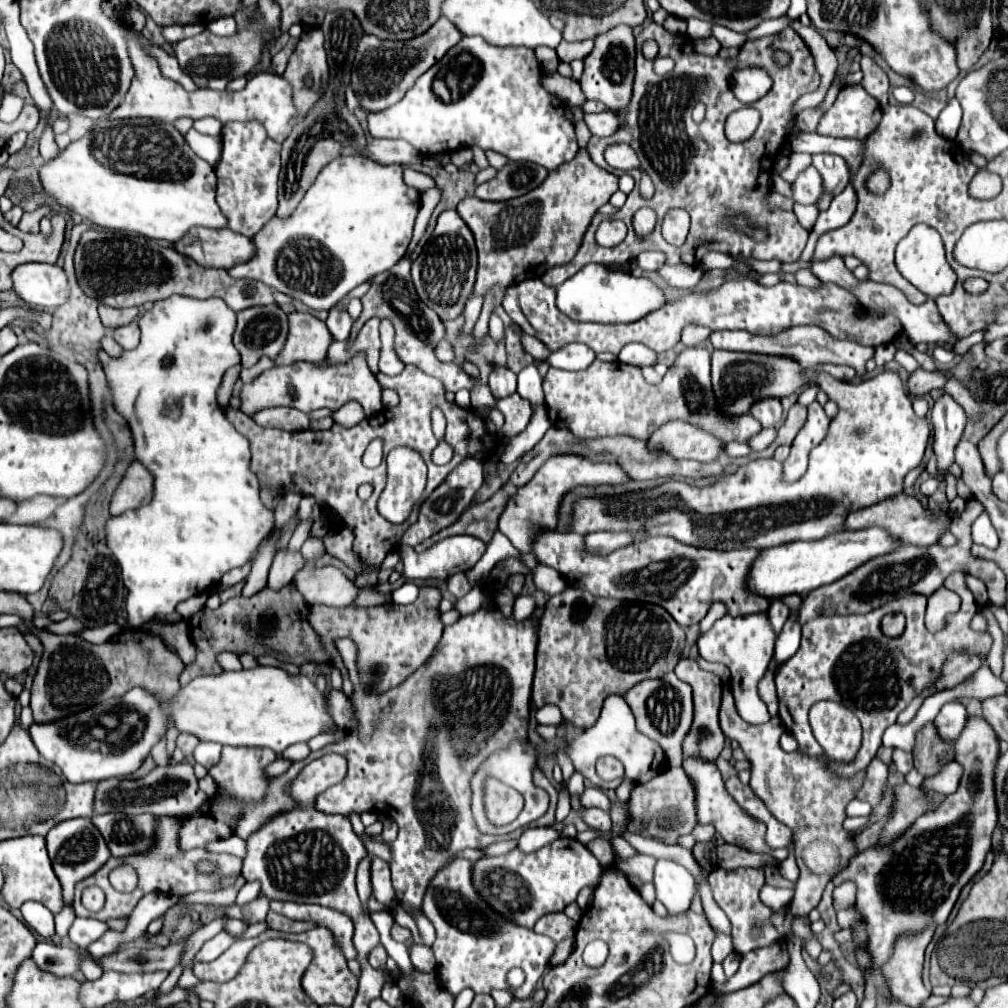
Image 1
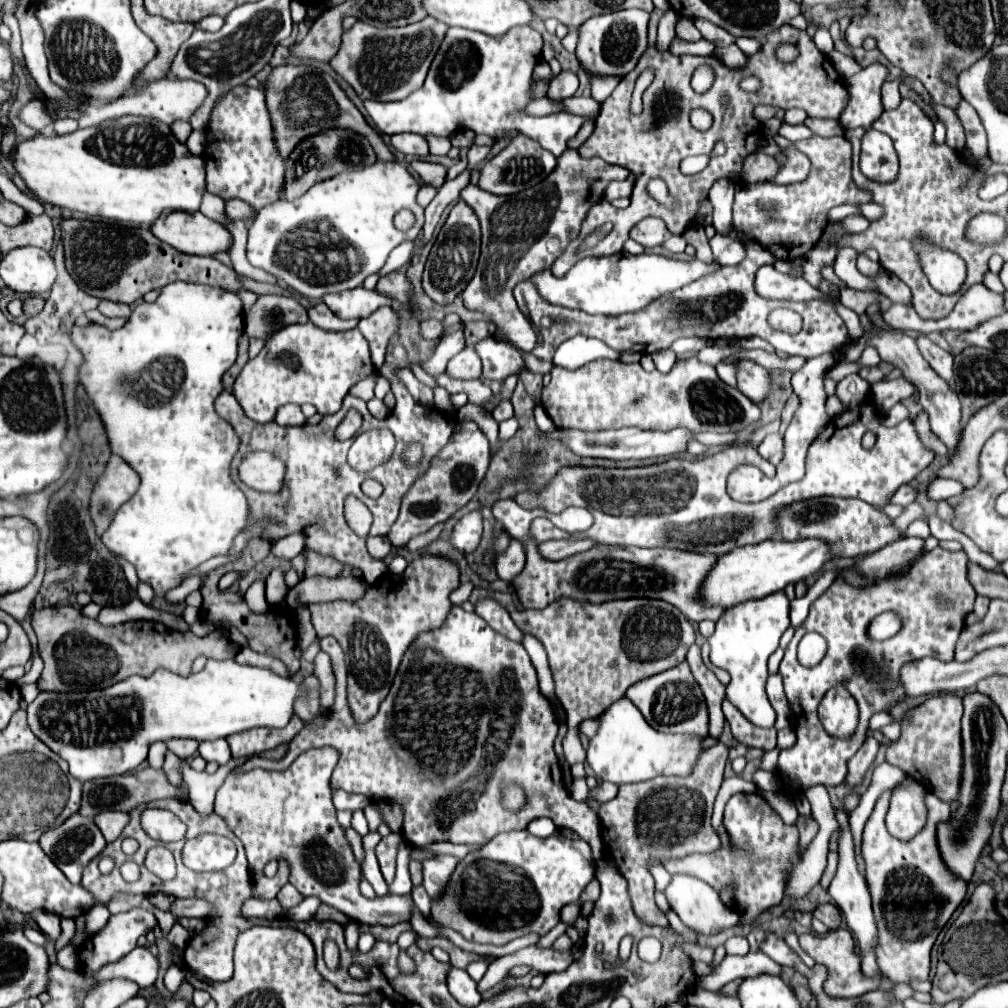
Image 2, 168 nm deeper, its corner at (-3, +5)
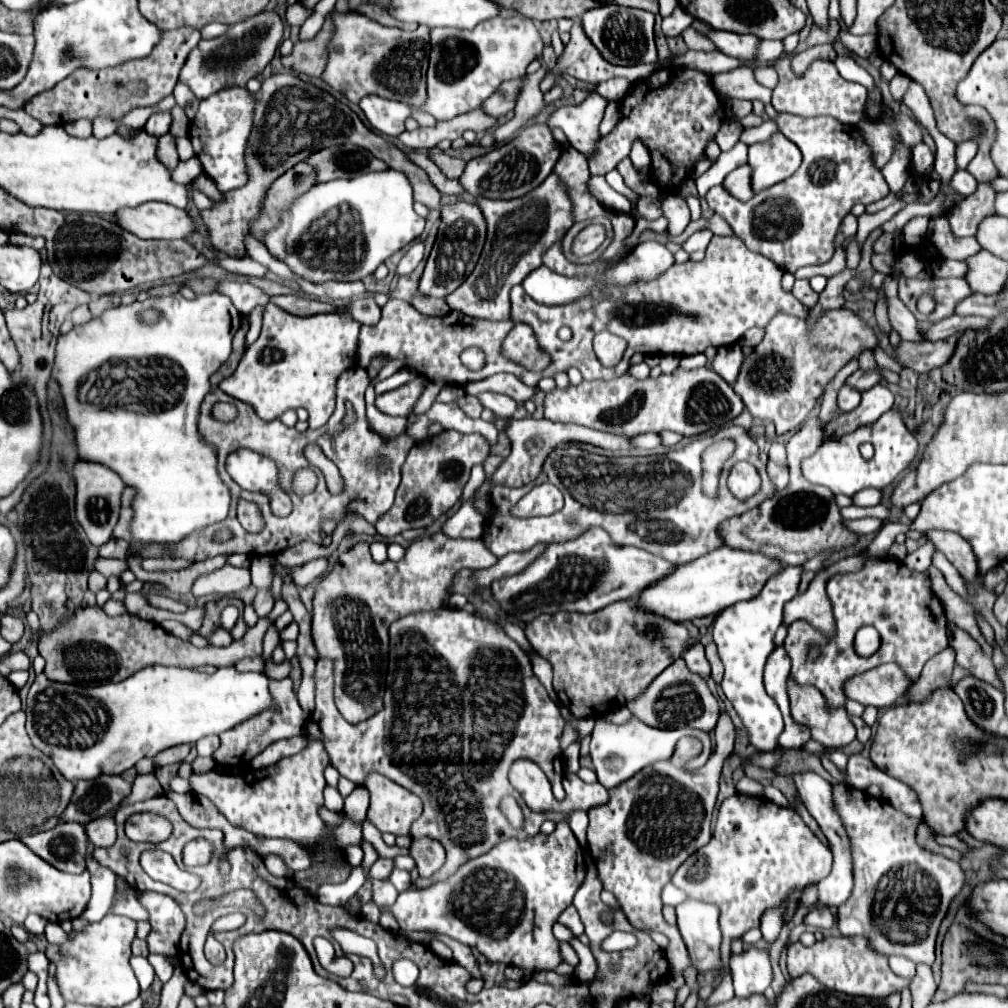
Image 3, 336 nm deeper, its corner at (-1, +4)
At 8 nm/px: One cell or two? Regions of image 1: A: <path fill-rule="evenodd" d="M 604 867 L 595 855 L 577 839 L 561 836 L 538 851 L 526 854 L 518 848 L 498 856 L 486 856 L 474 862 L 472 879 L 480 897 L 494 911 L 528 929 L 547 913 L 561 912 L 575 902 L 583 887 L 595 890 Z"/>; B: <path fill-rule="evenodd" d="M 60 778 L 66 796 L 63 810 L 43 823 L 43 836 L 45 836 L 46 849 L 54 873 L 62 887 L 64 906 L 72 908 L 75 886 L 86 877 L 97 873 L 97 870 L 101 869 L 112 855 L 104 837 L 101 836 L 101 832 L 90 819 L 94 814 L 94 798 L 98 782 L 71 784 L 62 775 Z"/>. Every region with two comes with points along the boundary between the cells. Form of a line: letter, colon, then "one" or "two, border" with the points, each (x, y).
A: one
B: two, border (89, 818), (73, 817), (62, 820), (55, 824), (46, 833), (46, 836)

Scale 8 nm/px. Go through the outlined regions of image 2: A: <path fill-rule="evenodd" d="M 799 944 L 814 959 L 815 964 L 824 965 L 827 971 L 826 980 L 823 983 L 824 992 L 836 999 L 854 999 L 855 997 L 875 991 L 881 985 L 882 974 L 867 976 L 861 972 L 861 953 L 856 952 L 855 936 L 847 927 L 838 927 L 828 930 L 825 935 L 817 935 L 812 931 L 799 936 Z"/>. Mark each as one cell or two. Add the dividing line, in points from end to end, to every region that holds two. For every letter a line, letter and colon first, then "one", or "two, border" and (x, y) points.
A: one

